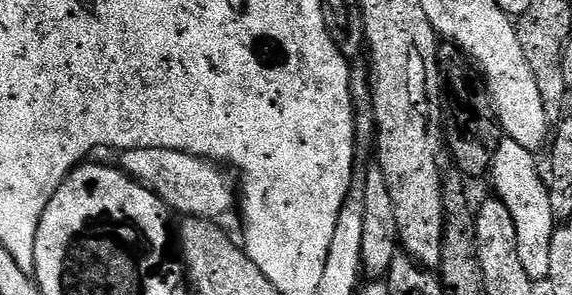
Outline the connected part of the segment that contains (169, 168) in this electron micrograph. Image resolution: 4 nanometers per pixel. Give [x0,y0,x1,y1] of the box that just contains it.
[119,147,236,220]

